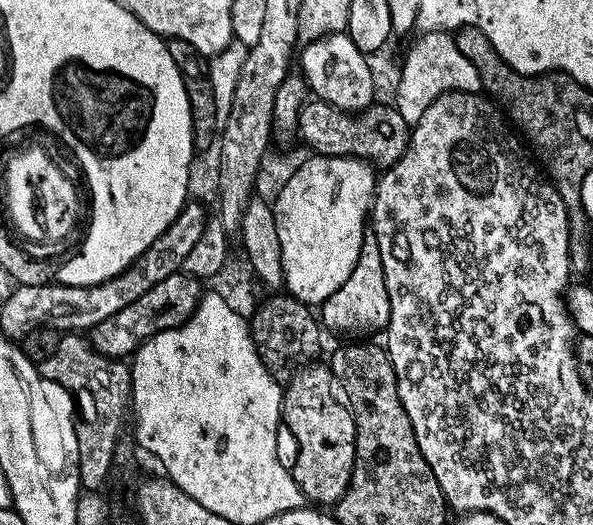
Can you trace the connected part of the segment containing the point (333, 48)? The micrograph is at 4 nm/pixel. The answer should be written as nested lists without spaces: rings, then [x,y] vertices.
[[[342,32],[340,34],[329,34],[327,37],[317,38],[313,42],[306,43],[302,47],[302,49],[304,49],[302,54],[301,54],[301,51],[299,54],[299,60],[300,60],[300,56],[301,56],[301,67],[299,67],[299,68],[300,68],[300,71],[302,72],[302,75],[304,76],[304,78],[306,80],[306,85],[308,86],[308,89],[312,93],[313,93],[313,91],[315,92],[314,97],[316,99],[319,99],[320,101],[323,101],[323,102],[327,102],[327,103],[331,104],[332,106],[335,106],[335,107],[339,108],[340,110],[347,111],[349,113],[357,113],[360,110],[365,110],[366,107],[368,107],[374,103],[374,100],[376,99],[376,98],[374,98],[374,96],[375,96],[375,78],[373,76],[373,72],[372,72],[371,66],[369,64],[370,59],[364,53],[362,53],[362,51],[359,48],[356,48],[354,42],[350,40],[348,33]]]

